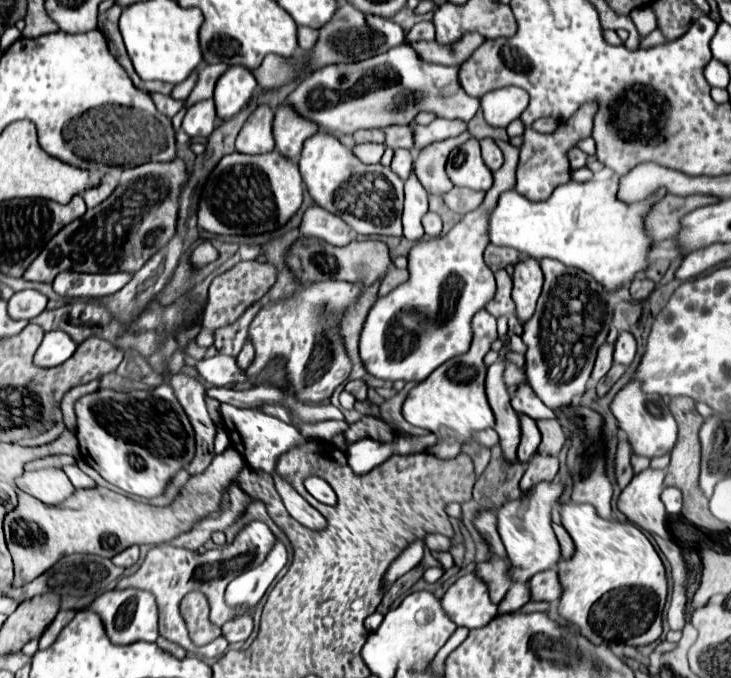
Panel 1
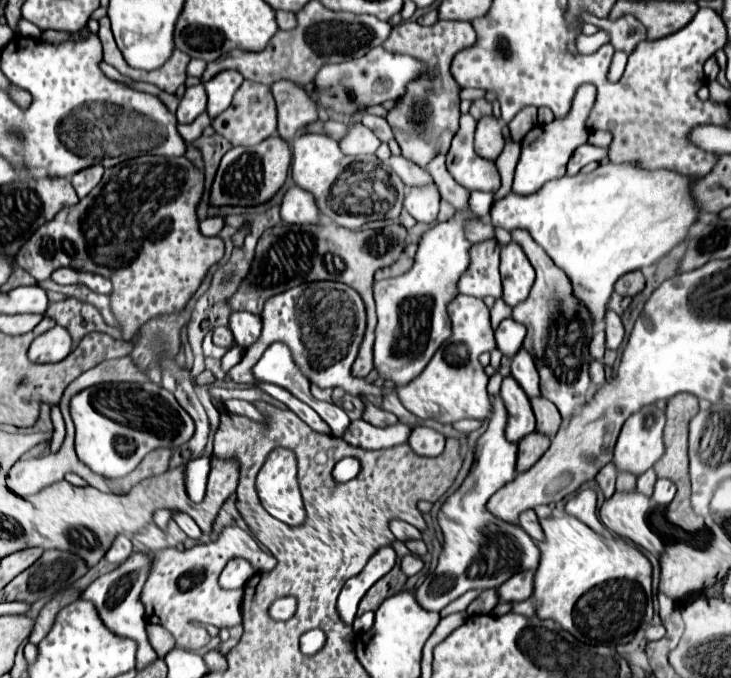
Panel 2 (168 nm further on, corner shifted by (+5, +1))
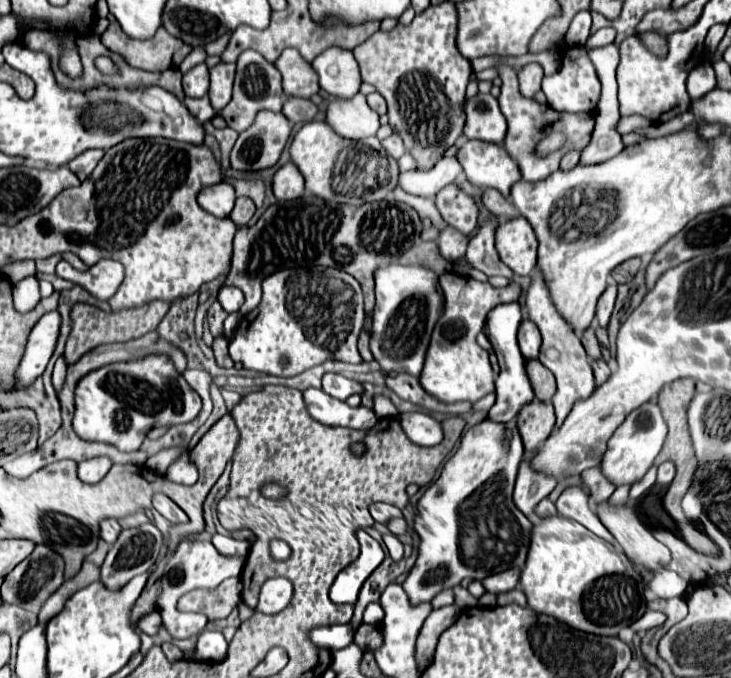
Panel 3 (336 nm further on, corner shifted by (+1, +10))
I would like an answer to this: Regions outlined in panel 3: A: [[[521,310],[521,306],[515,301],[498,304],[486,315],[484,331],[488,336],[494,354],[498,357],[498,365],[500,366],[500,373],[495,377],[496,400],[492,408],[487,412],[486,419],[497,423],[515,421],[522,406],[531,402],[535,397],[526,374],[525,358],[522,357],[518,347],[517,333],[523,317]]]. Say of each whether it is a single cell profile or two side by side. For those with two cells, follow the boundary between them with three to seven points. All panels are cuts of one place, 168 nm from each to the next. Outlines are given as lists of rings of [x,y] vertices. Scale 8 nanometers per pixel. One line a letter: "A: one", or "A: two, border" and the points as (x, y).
A: one

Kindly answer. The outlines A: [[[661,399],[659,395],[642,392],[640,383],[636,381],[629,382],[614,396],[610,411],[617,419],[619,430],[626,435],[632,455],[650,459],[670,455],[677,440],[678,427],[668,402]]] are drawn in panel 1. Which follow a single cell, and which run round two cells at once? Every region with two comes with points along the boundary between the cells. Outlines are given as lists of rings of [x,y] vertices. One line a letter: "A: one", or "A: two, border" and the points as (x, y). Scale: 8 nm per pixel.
A: one

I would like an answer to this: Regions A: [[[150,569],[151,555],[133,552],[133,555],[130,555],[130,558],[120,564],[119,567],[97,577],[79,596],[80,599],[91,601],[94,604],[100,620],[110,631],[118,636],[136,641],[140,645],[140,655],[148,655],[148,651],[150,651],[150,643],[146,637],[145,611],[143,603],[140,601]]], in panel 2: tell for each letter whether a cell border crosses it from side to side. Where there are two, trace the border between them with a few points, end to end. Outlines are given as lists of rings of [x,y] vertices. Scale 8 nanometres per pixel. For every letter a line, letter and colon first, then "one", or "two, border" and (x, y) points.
A: one

